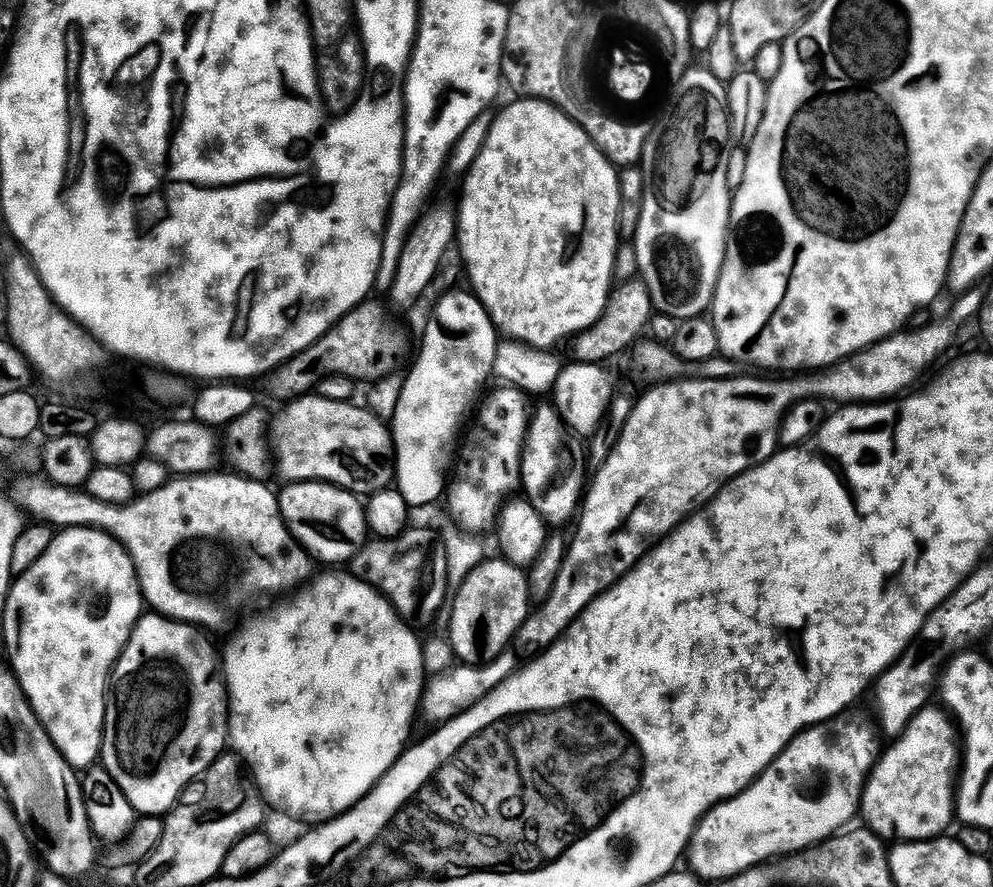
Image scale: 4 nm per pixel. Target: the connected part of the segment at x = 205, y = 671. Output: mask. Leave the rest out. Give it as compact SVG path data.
M144 614L136 624L136 629L132 631L132 637L124 647L124 653L116 662L116 667L110 677L110 691L108 694L108 709L104 719L104 741L100 747L100 760L102 767L109 772L110 778L121 788L122 794L136 809L141 817L155 816L163 817L176 807L180 796L184 792L184 787L191 780L196 780L205 775L208 769L222 753L229 743L228 738L228 685L224 682L224 673L222 671L222 660L218 655L218 648L207 640L201 629L179 620L169 620L168 617L159 614Z

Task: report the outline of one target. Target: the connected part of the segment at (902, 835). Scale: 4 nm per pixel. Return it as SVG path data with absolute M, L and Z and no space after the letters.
M922 707L904 732L891 741L892 749L877 759L864 786L863 823L885 841L931 840L947 833L944 831L951 826L952 820L954 824L958 732L947 711L932 707Z

